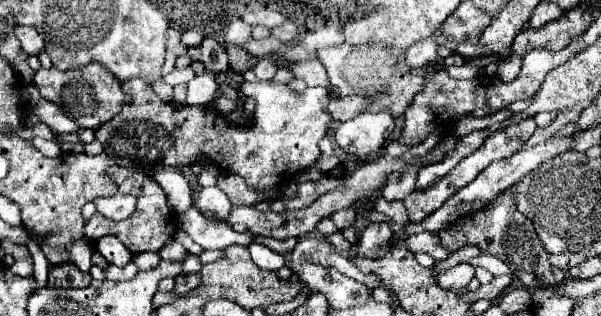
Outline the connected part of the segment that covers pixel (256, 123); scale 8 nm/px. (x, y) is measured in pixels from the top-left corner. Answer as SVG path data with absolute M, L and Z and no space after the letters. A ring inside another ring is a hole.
M136 78L122 82L122 90L130 94L132 102L94 132L96 140L104 146L104 152L110 158L116 158L118 166L154 176L160 168L192 166L204 156L222 170L242 176L244 182L258 192L282 189L291 176L293 180L299 171L315 165L320 156L318 142L326 135L332 120L330 114L324 112L324 104L332 100L332 94L326 88L306 88L298 94L286 84L274 84L272 80L242 84L242 94L256 104L250 128L230 126L214 108L188 104L174 108L174 104L162 102L146 82ZM304 126L314 126L314 146L304 146L302 132L312 134L312 130ZM304 152L310 152L310 156L304 156Z

